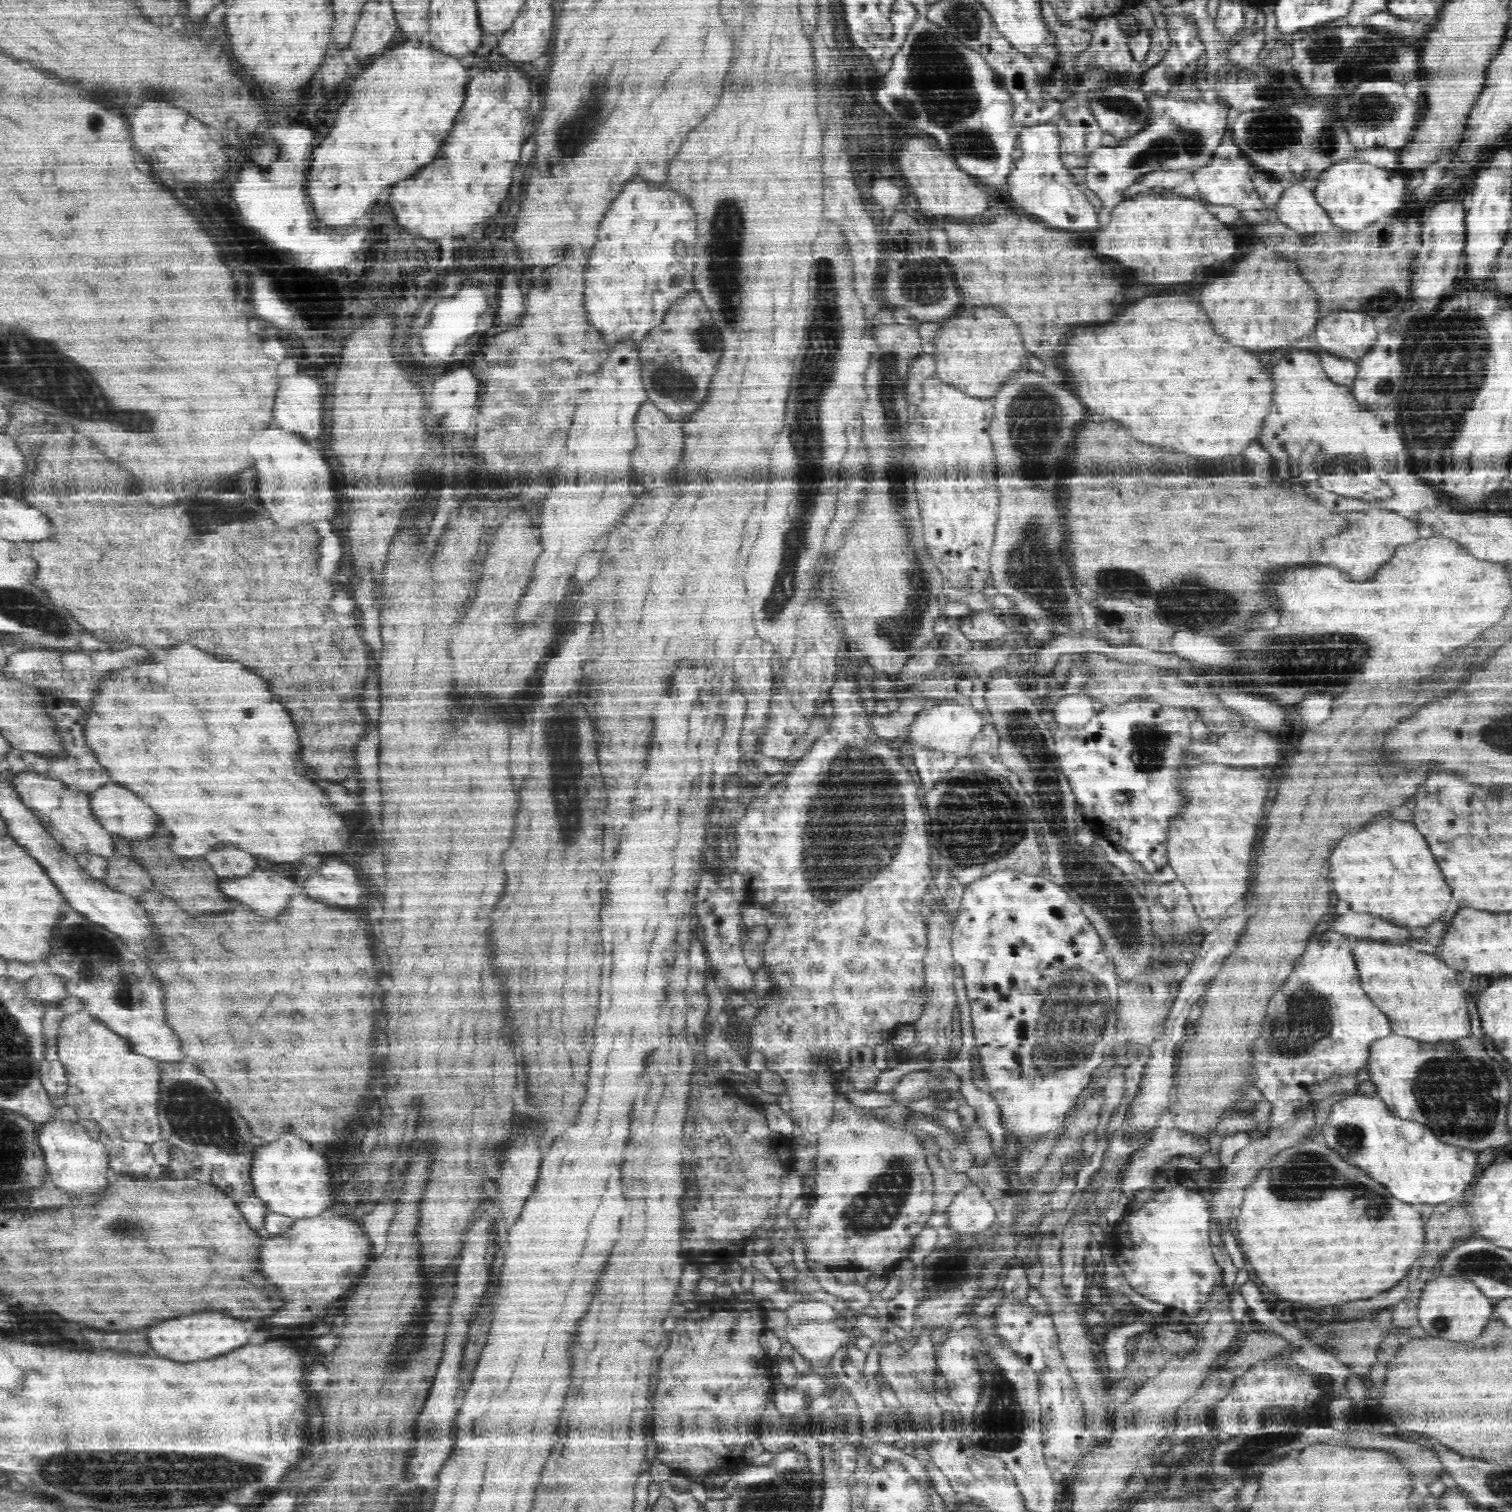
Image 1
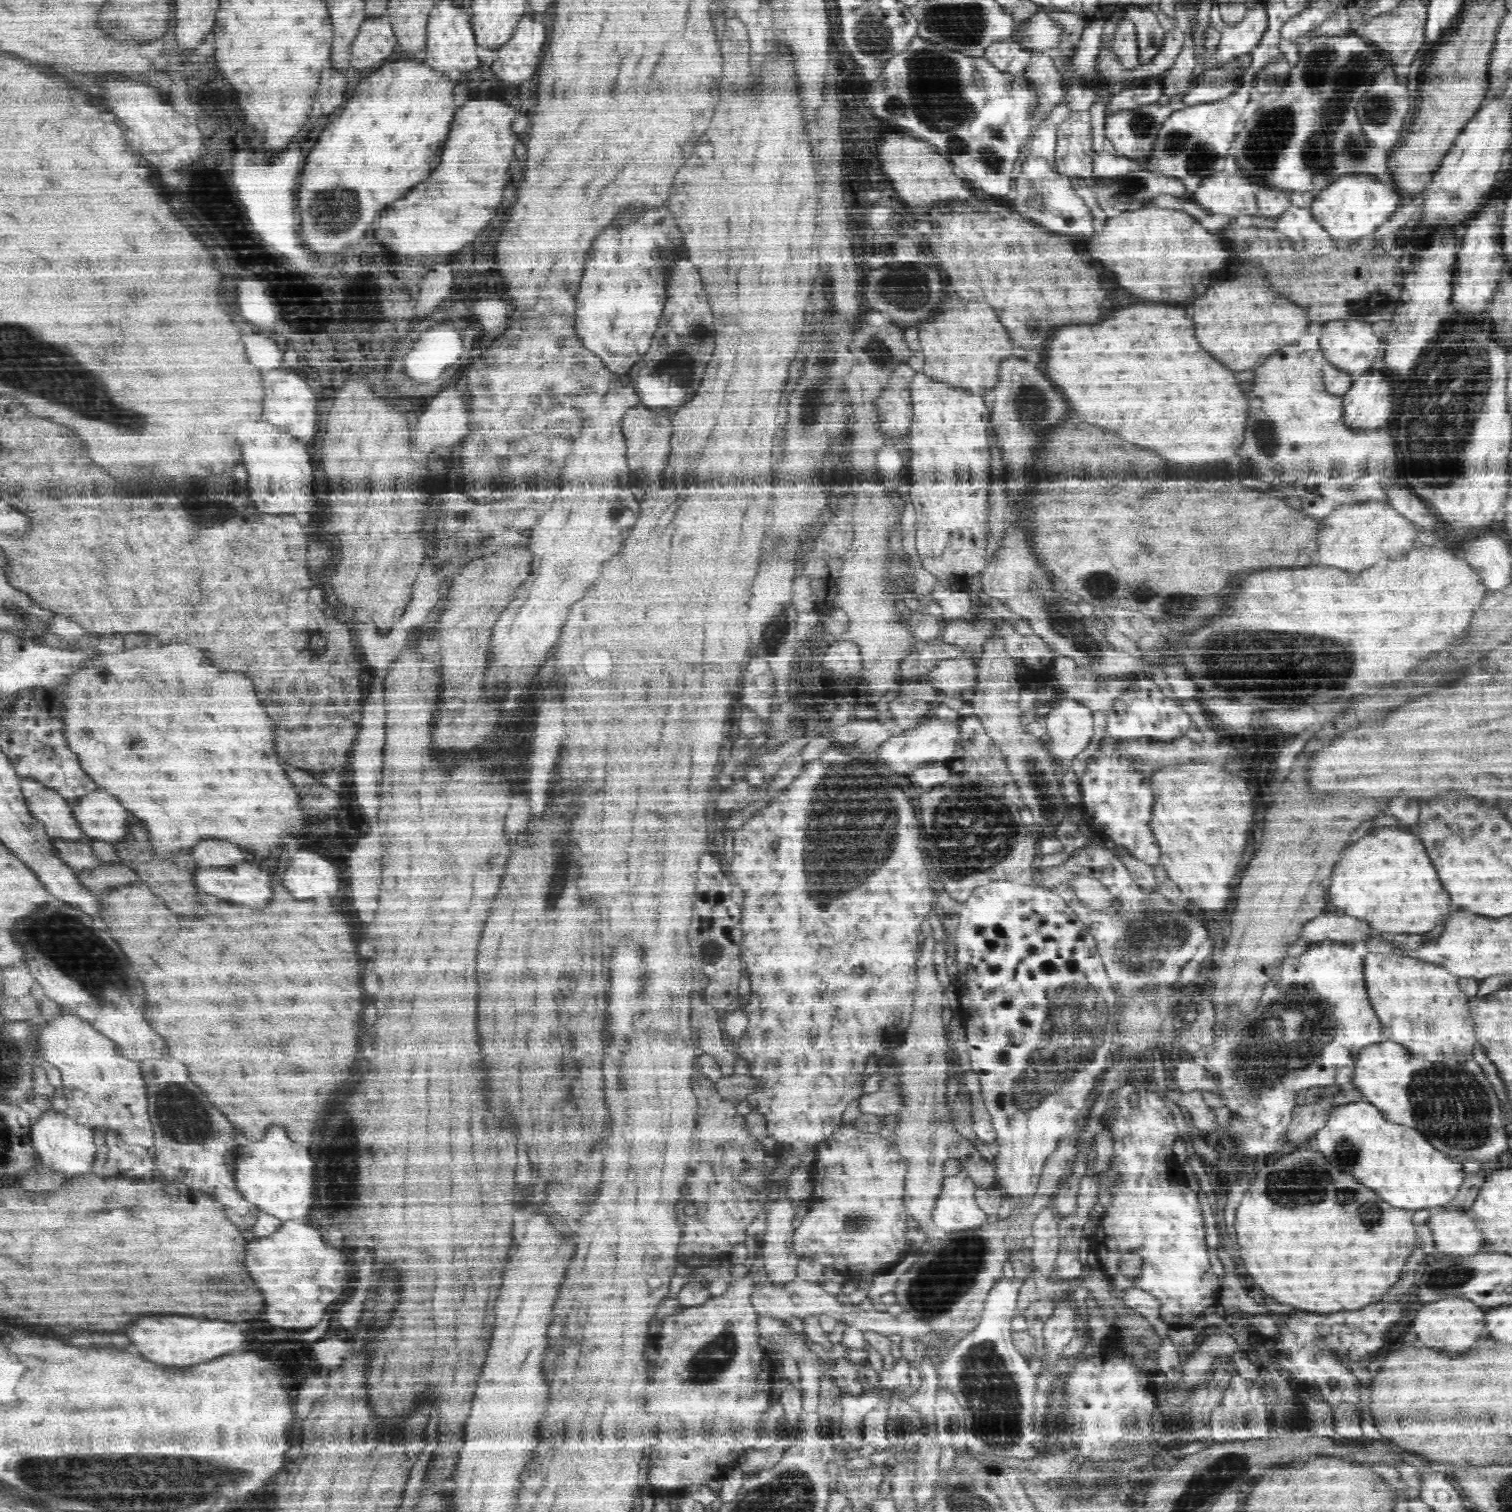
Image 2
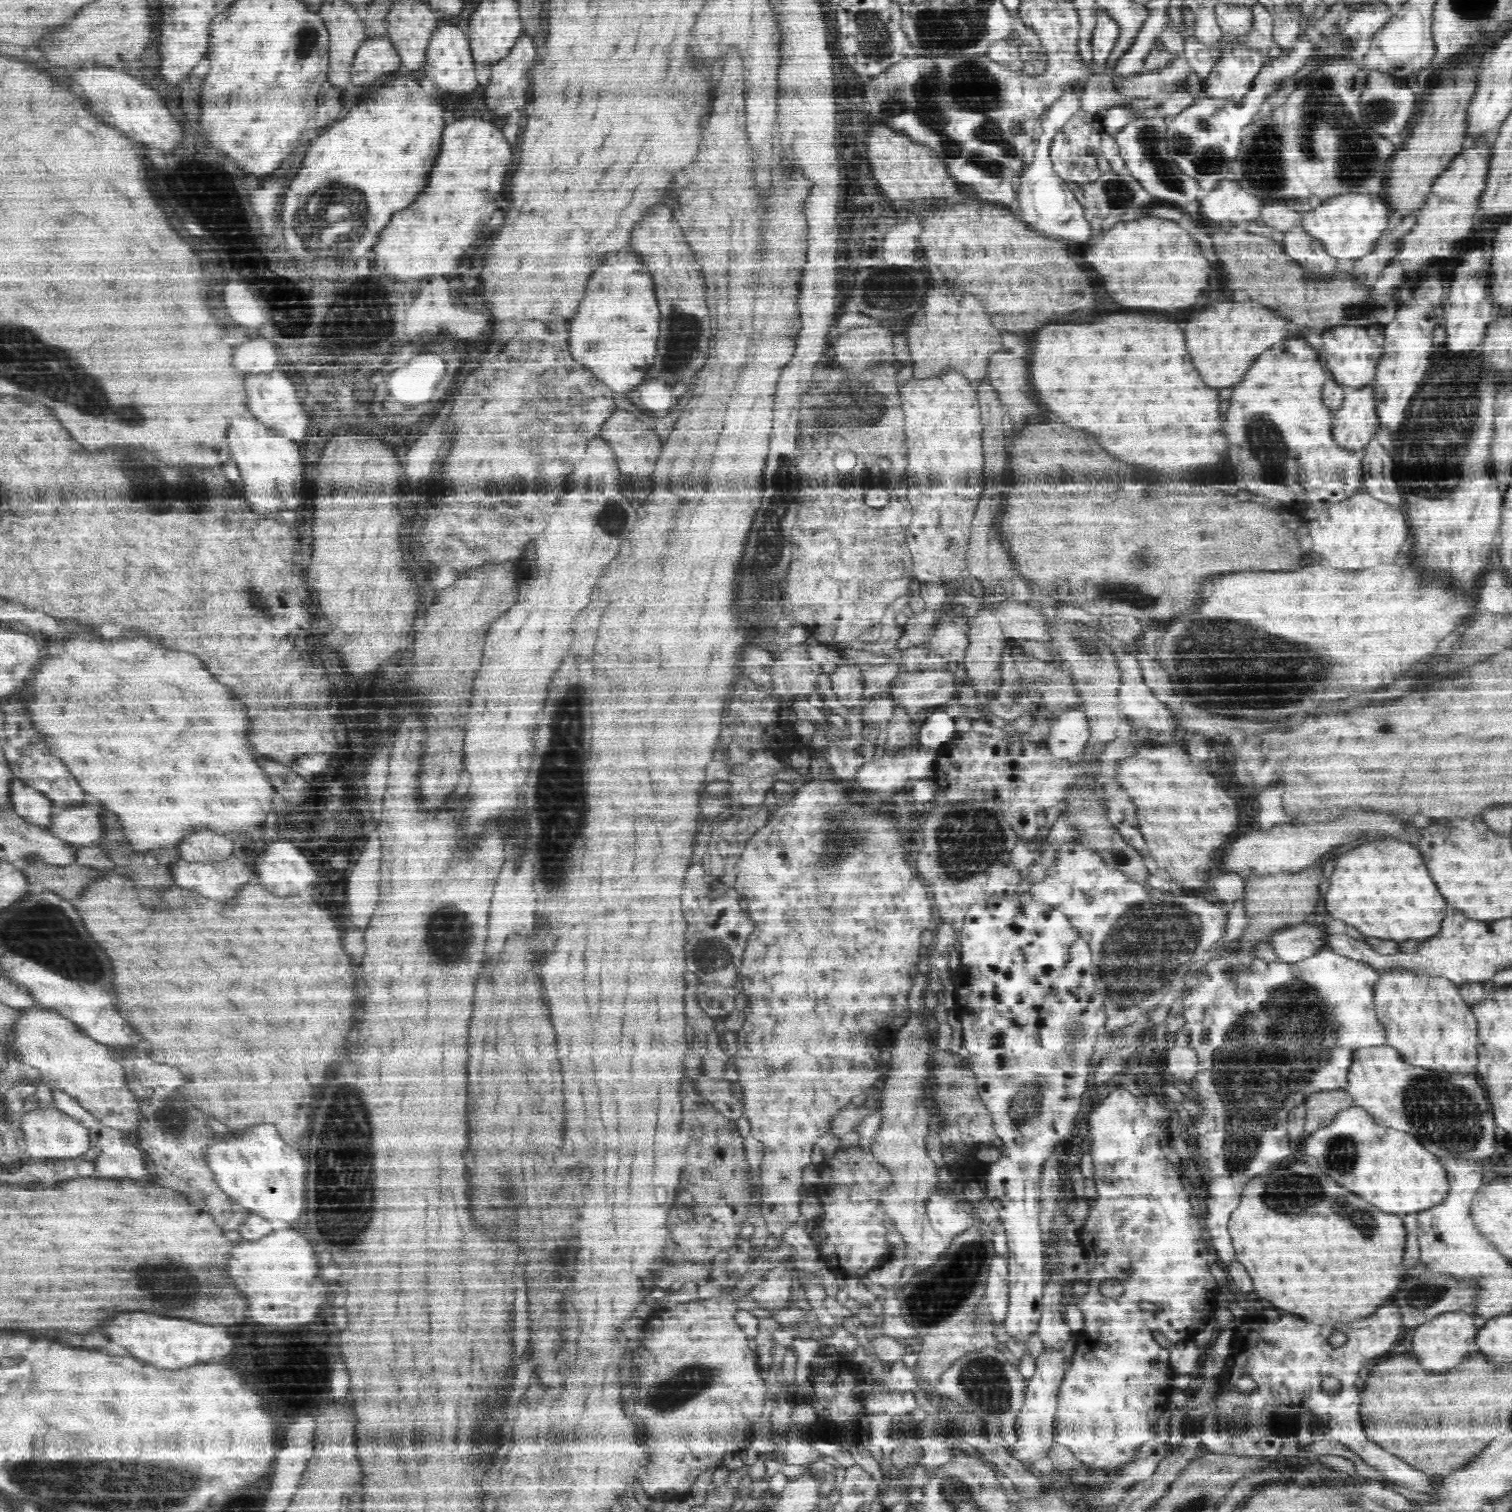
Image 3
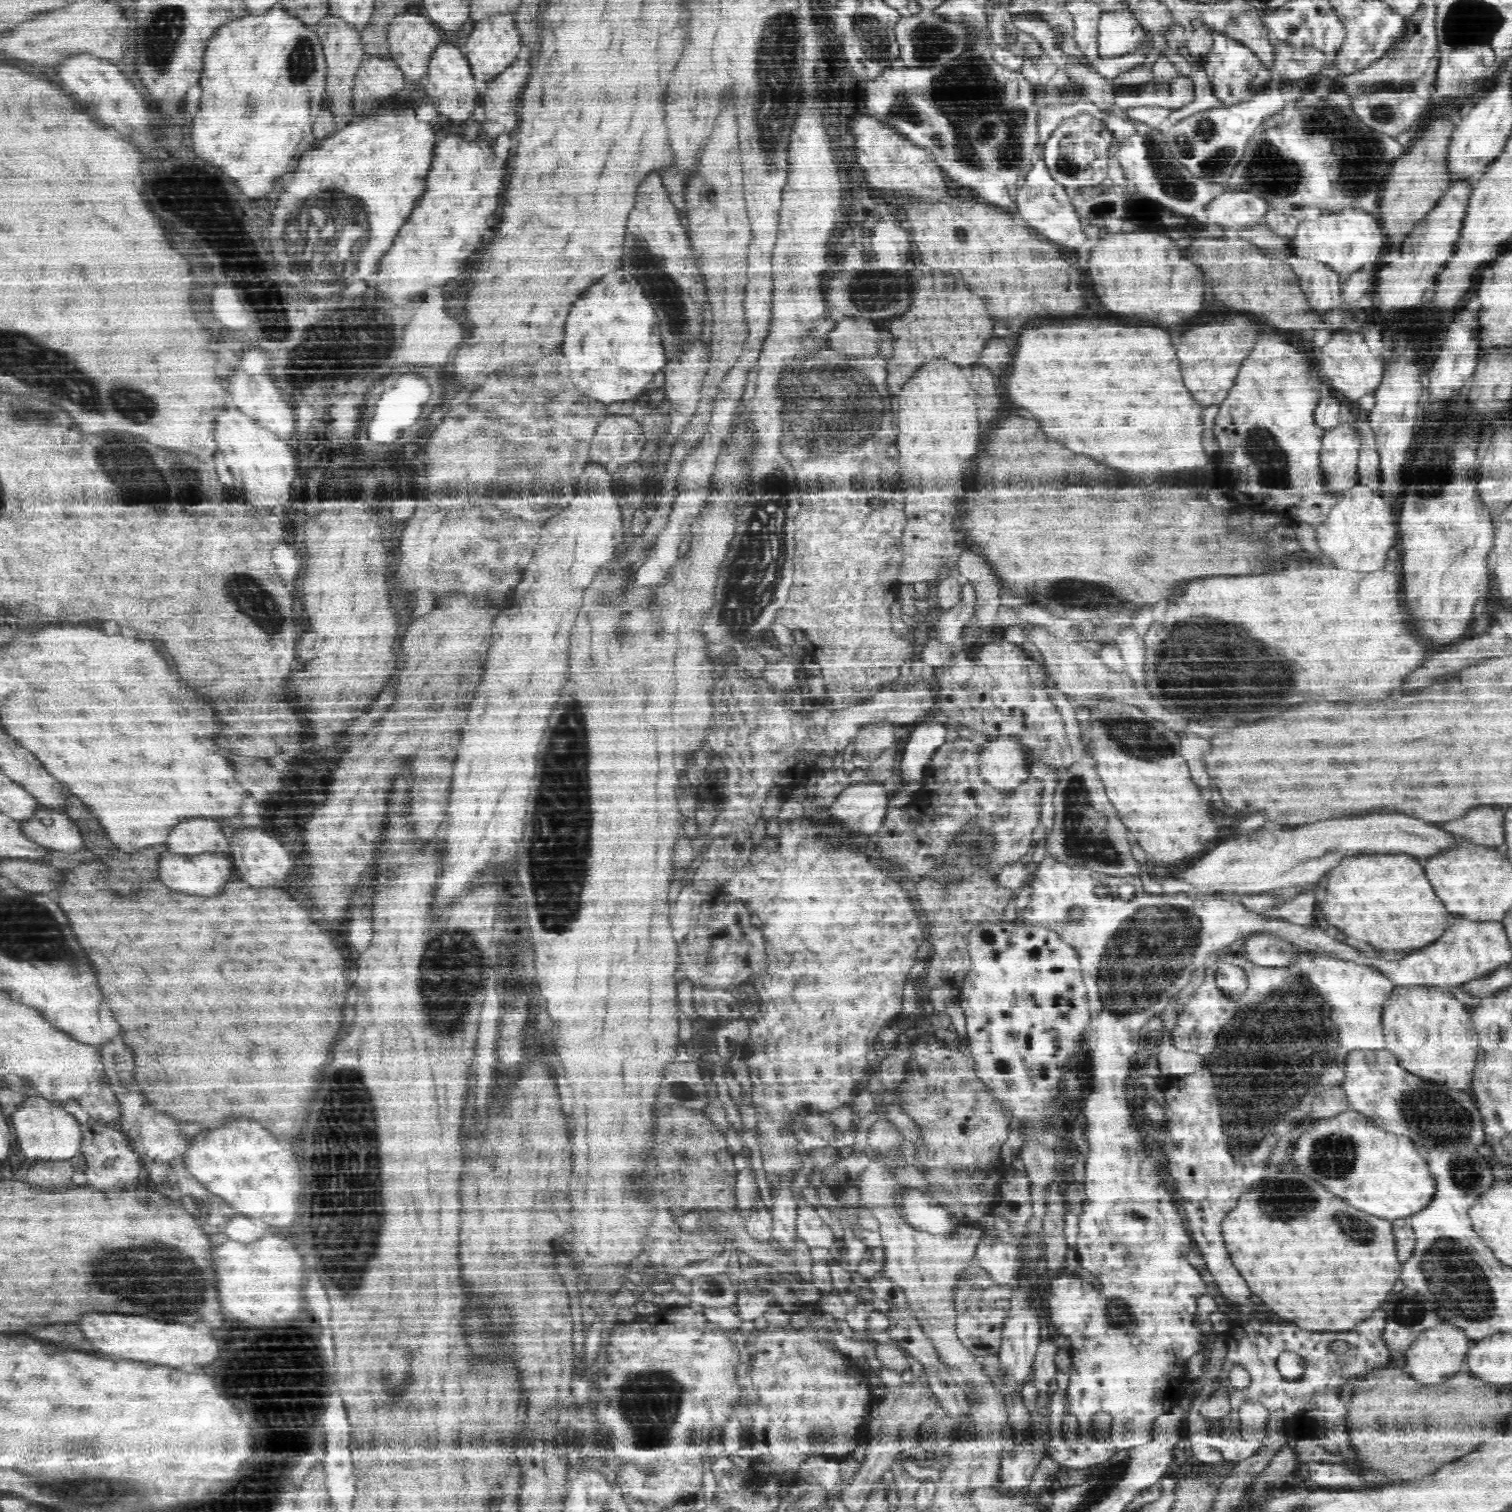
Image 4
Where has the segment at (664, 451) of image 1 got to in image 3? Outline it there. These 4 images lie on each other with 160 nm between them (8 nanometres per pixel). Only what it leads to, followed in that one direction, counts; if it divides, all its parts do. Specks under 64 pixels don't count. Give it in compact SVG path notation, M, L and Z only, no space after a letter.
M616 408L614 414L606 420L606 424L602 428L602 438L612 444L622 474L628 474L630 480L636 482L636 484L646 484L648 486L648 482L652 478L652 472L654 472L654 466L656 466L658 456L660 456L660 450L663 449L663 444L648 442L654 434L658 434L658 431L646 422L648 421L642 420L640 414Z

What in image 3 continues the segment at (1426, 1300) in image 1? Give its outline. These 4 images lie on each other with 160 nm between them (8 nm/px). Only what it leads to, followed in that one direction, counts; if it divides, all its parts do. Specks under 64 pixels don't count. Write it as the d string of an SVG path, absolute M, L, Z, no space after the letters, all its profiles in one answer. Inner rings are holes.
M1444 1310L1442 1314L1436 1314L1430 1320L1424 1320L1422 1323L1413 1332L1412 1354L1418 1356L1422 1360L1422 1364L1426 1368L1430 1368L1432 1372L1444 1372L1444 1370L1454 1368L1468 1354L1475 1352L1477 1349L1476 1334L1478 1334L1478 1328L1482 1324L1477 1318L1462 1312L1462 1310L1452 1310L1452 1312ZM1474 1322L1478 1326L1474 1326Z

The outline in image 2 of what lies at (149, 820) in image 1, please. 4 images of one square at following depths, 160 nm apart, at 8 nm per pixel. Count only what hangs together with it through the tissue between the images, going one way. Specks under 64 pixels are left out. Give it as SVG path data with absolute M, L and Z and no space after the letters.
M96 790L75 801L75 815L86 834L95 840L117 842L130 834L132 812L106 790Z

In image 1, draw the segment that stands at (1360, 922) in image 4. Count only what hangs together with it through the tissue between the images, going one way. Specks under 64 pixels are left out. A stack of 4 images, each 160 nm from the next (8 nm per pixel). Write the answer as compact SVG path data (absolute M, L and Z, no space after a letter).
M1382 818L1358 832L1348 832L1332 852L1330 878L1336 894L1350 902L1354 912L1370 912L1410 928L1420 928L1446 916L1452 900L1450 886L1413 821Z

